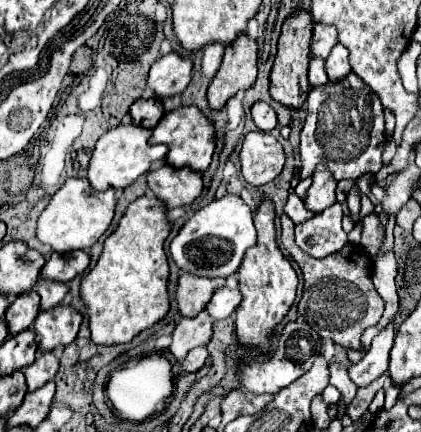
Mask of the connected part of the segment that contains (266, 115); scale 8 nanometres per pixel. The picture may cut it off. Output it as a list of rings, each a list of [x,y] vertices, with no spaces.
[[[257,102],[251,108],[251,114],[253,114],[255,126],[259,130],[263,130],[263,132],[269,132],[269,130],[273,130],[277,126],[277,114],[275,114],[275,110],[269,104],[265,104],[265,102]]]

